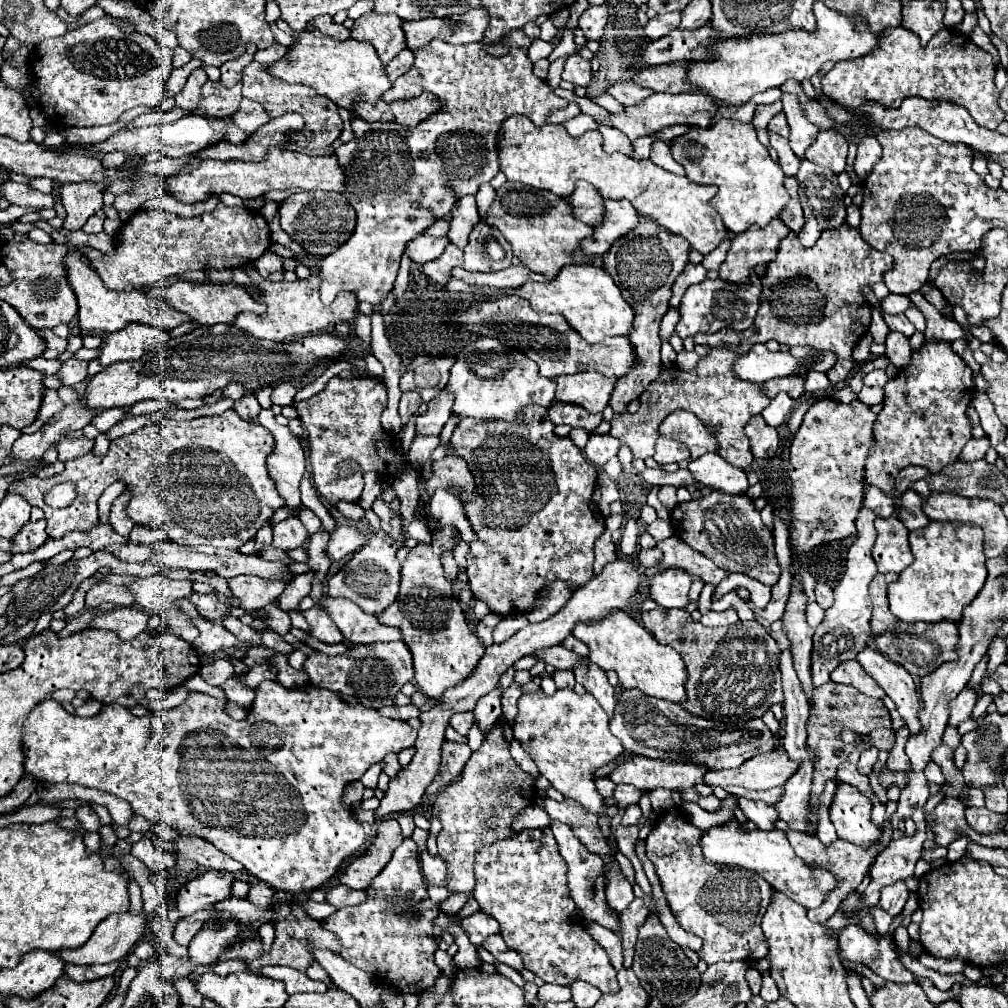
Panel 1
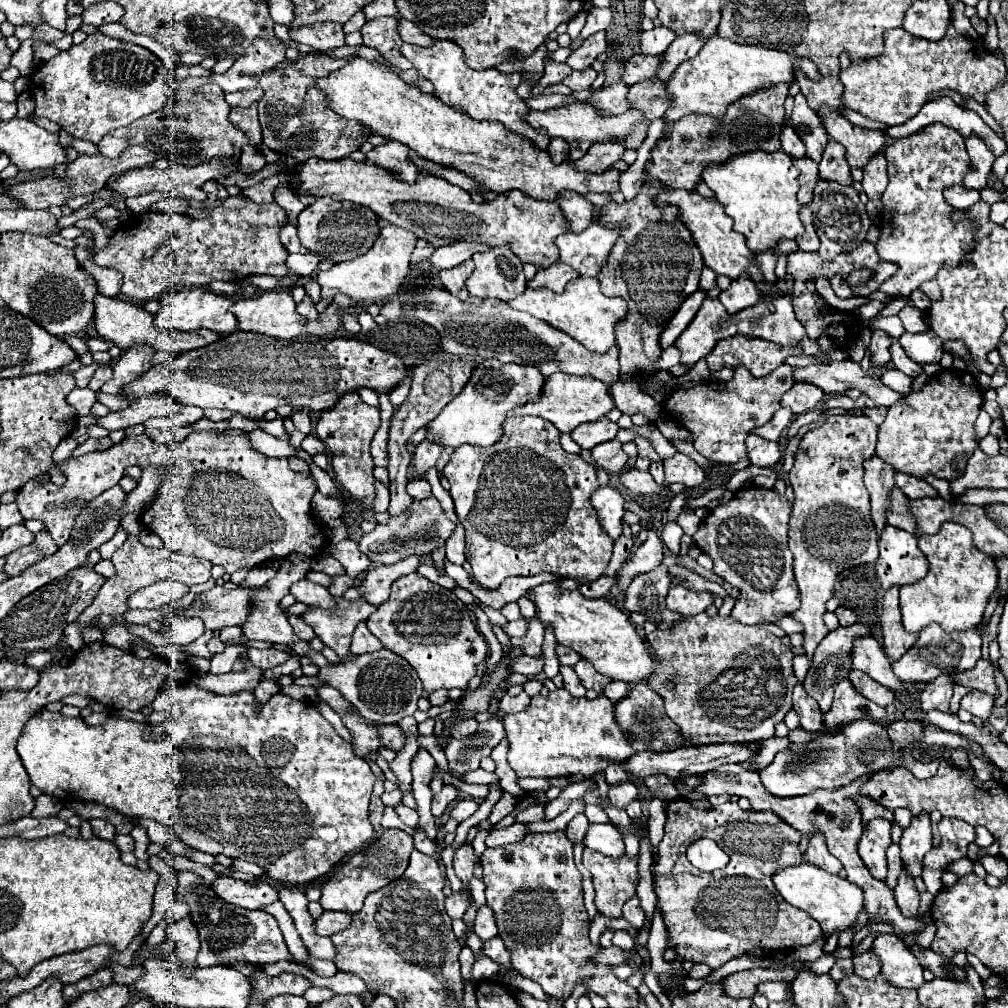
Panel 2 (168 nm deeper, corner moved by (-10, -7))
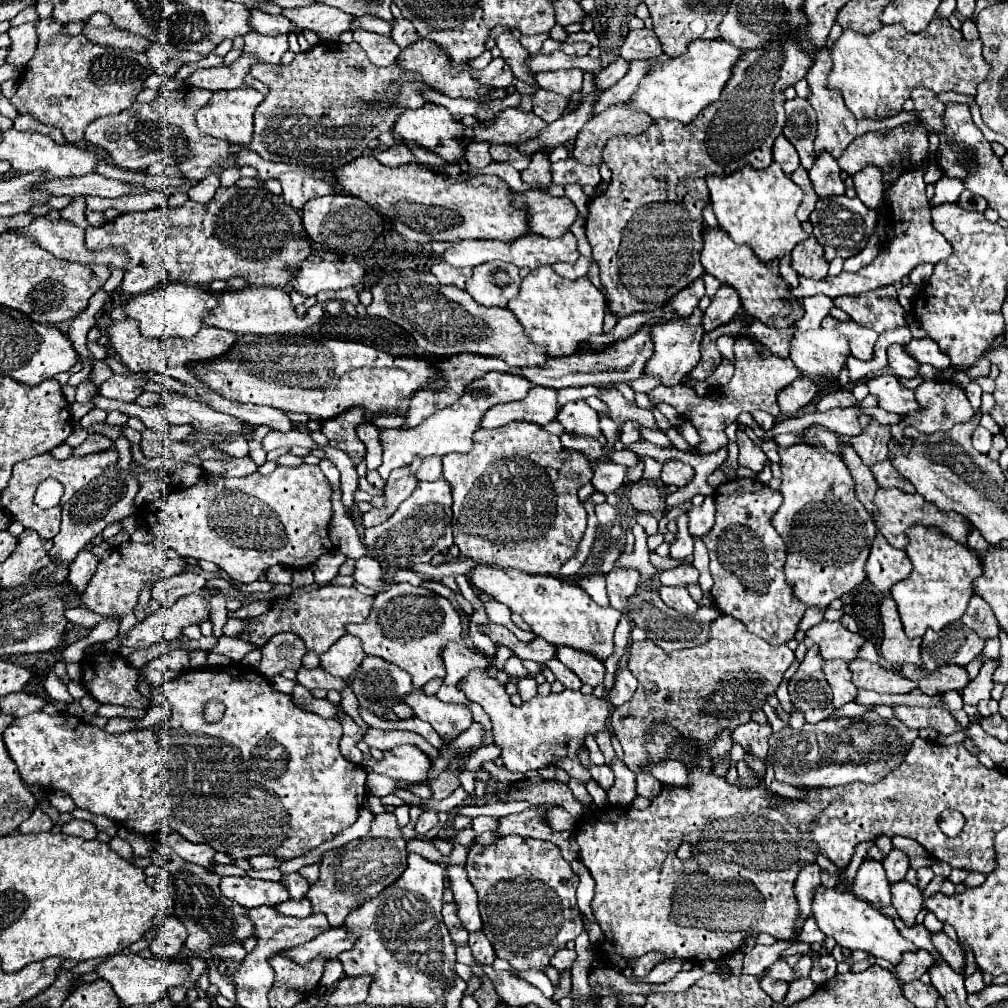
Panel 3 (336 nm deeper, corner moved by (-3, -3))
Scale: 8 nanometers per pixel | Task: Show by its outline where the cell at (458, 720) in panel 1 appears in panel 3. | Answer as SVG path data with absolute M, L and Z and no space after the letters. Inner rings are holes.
M421 690L409 692L409 696L405 696L405 702L413 708L415 716L429 722L443 740L455 738L473 722L471 712L465 704L445 704L435 696L425 696Z

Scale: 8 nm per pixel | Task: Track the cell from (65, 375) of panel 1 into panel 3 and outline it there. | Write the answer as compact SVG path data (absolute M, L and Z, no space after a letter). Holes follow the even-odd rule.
M93 360L93 370L89 374L89 382L95 386L101 386L105 380L109 380L111 374L113 374L111 368L103 360Z

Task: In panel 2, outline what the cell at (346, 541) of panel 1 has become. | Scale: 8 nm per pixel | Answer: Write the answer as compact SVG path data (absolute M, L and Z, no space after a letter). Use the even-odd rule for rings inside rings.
M428 496L420 502L410 504L408 512L396 518L390 518L388 524L378 524L370 534L364 534L358 546L360 546L360 552L364 552L372 560L374 566L394 564L396 560L404 560L404 556L430 556L434 550L446 544L454 528L456 524L448 520L440 502L434 496Z

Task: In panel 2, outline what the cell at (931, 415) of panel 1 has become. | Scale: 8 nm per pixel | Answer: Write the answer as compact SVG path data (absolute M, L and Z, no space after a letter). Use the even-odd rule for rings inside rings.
M944 372L934 376L920 392L908 394L900 410L898 404L888 410L878 432L876 454L904 474L934 474L938 478L956 480L978 444L974 438L974 420L980 412L980 404L982 392L970 372Z

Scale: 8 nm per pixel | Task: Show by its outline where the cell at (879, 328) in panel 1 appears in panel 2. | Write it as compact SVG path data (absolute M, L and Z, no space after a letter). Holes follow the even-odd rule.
M872 330L870 344L868 344L868 356L872 366L886 366L890 362L890 338L882 330Z

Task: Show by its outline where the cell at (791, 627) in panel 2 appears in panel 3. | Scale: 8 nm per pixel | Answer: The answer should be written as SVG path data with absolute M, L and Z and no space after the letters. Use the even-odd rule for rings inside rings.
M808 608L805 612L805 616L803 616L798 625L798 629L806 632L809 628L819 624L821 620L823 620L823 610Z

